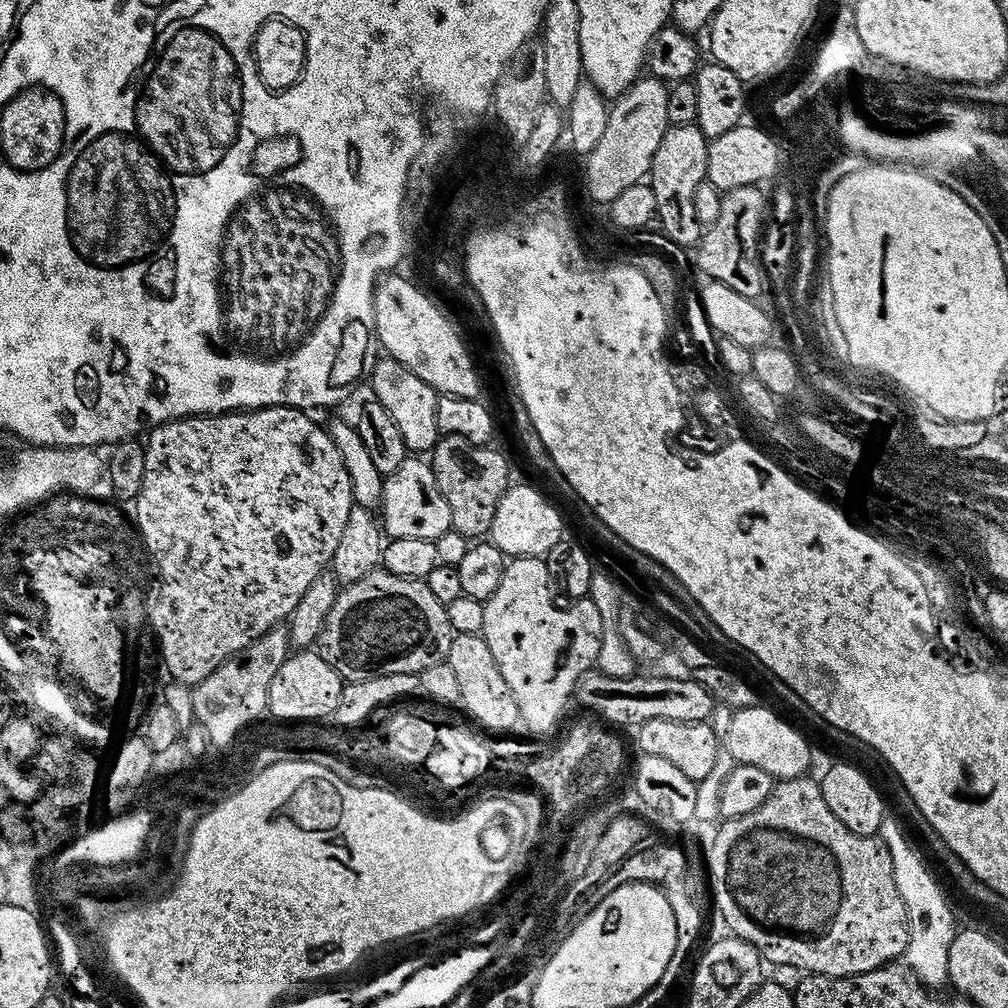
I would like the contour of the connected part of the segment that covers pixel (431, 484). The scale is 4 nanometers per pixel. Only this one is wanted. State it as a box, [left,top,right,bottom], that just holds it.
[378,458,453,542]

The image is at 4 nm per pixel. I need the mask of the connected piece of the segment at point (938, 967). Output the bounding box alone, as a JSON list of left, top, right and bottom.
[880,820,958,987]

